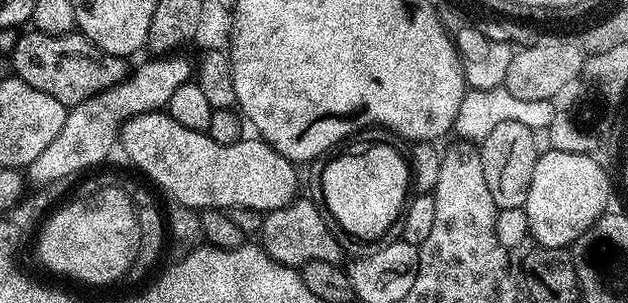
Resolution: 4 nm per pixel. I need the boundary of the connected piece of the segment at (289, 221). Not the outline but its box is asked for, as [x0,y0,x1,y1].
[258,198,341,269]

